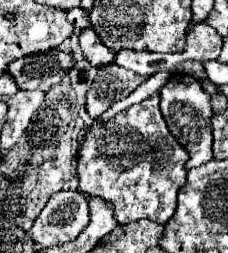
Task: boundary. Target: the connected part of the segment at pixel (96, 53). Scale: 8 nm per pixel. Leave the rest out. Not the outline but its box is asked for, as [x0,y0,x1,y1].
[80,28,116,66]

